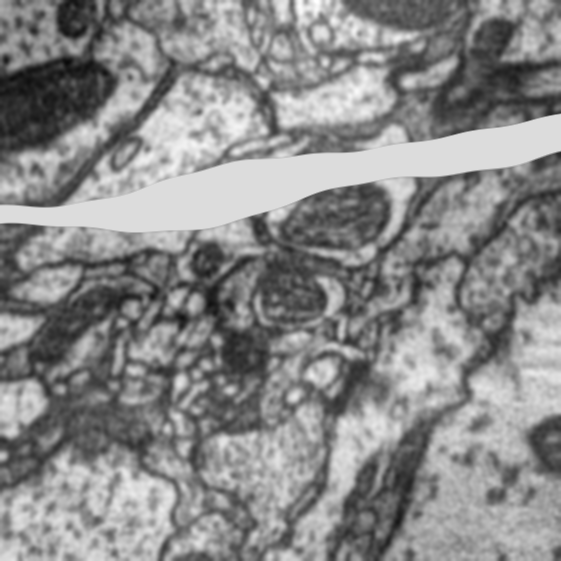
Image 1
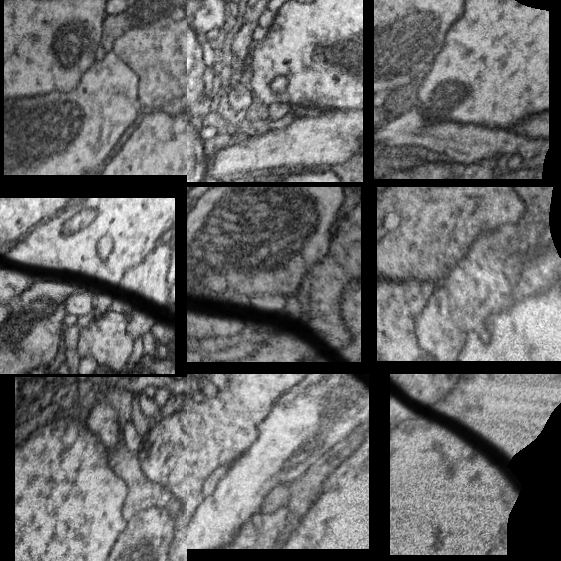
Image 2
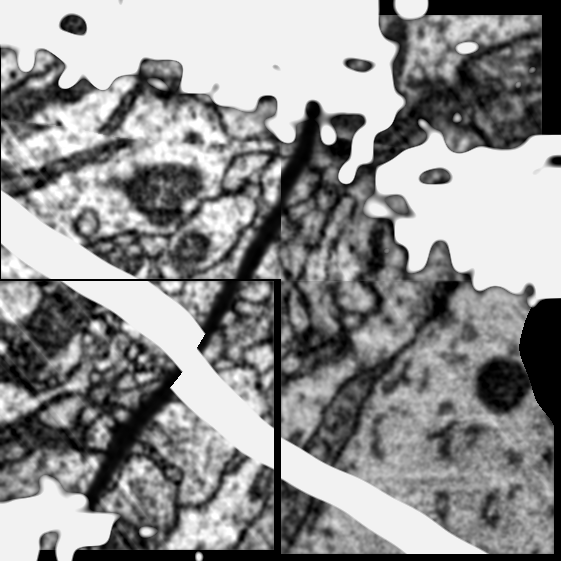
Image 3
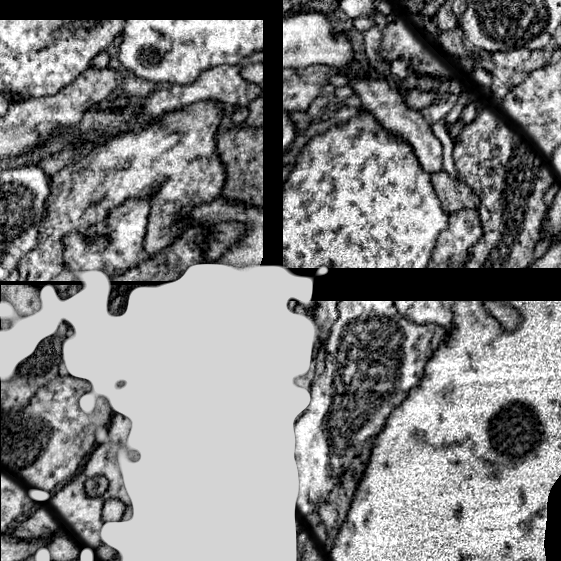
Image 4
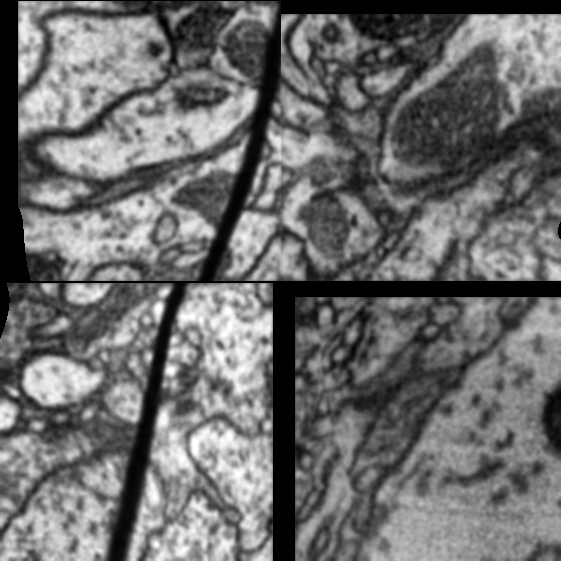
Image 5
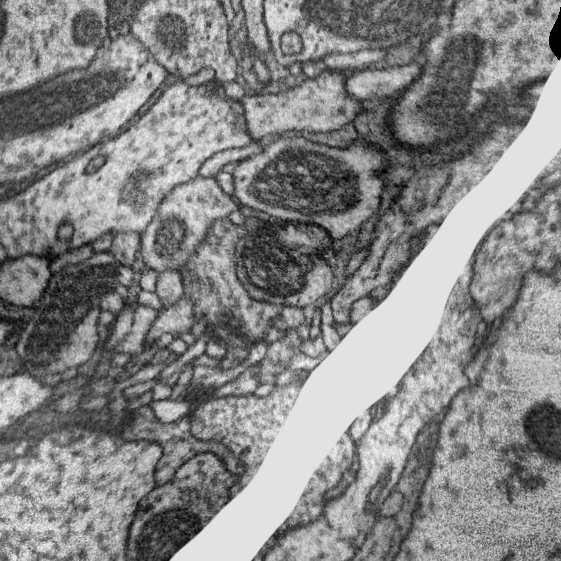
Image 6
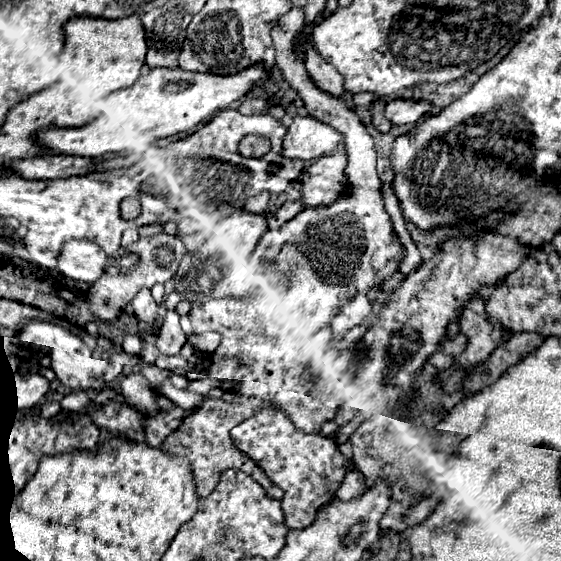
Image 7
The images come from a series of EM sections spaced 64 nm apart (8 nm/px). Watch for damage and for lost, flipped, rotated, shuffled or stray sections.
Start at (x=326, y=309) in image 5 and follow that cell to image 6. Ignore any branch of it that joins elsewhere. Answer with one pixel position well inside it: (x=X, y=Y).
(x=290, y=317)

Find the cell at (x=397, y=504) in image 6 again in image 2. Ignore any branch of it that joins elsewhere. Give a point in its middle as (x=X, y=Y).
(x=279, y=497)

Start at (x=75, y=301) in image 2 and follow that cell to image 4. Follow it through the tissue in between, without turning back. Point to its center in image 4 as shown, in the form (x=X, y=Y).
(x=361, y=6)

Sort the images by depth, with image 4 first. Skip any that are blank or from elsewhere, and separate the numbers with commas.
4, 2, 1, 6, 3, 5, 7

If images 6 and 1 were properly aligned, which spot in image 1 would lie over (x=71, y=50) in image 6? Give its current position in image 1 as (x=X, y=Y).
(x=62, y=40)

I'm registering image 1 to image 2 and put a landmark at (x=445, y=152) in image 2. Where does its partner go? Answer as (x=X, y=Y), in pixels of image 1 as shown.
(x=501, y=88)

